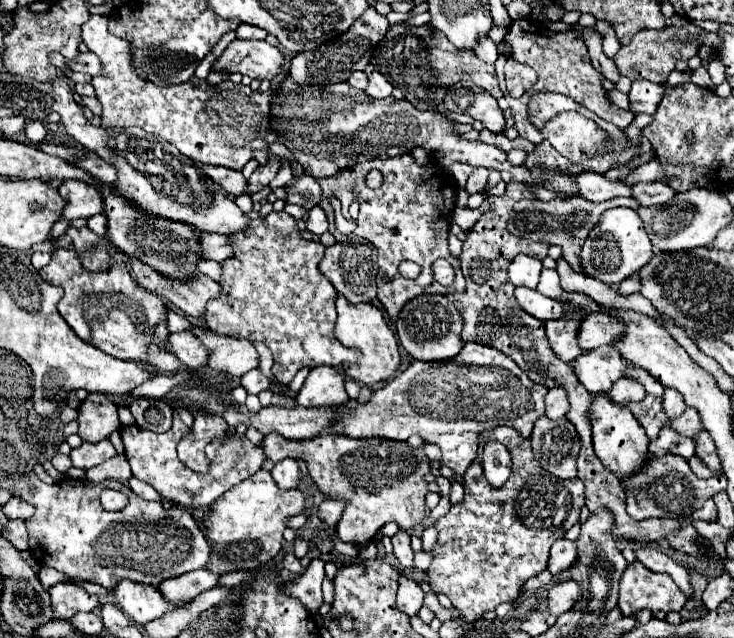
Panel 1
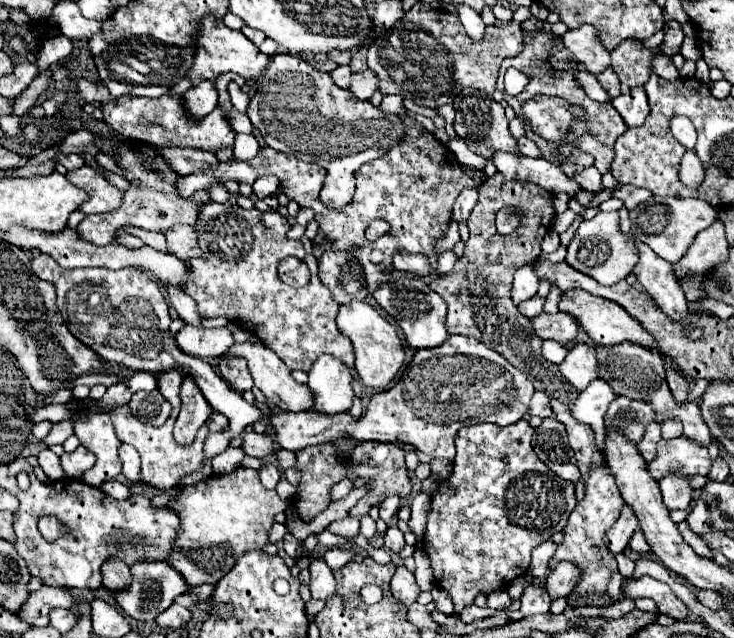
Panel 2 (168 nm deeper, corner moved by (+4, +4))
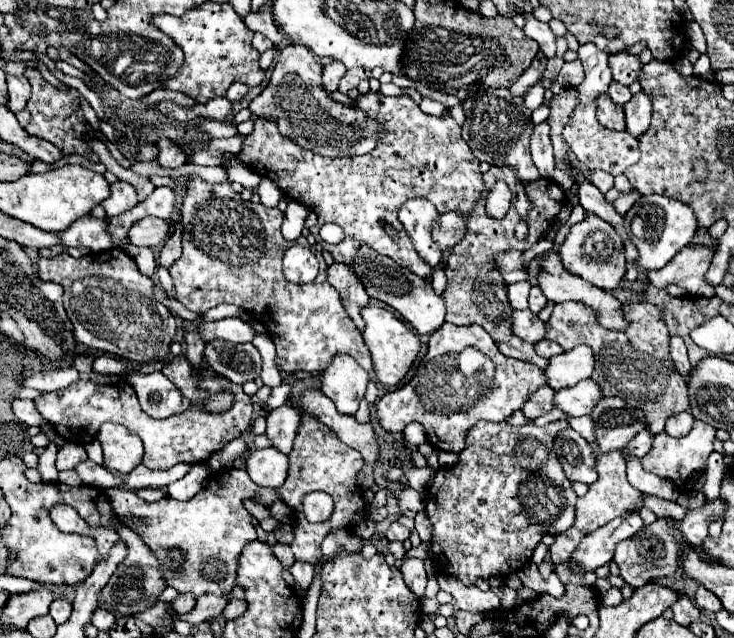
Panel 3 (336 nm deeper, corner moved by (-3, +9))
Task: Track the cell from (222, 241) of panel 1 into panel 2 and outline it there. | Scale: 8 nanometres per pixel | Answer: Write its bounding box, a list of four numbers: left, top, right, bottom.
[162,226,200,260]

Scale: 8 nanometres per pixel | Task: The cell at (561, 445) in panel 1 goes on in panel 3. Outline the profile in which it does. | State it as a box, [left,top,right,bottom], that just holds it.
[553,429,597,485]

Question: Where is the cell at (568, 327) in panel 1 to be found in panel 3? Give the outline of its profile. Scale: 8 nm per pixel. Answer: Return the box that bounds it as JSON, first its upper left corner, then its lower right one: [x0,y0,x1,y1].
[535,339,561,359]

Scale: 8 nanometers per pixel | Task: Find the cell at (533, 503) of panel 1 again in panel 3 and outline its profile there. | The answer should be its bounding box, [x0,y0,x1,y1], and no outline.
[425,421,577,587]

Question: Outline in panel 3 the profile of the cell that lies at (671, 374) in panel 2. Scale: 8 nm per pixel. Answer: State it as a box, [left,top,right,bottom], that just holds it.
[671,337,693,381]

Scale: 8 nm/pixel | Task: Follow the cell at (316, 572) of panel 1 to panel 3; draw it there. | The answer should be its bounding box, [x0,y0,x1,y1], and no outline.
[291,561,315,589]

